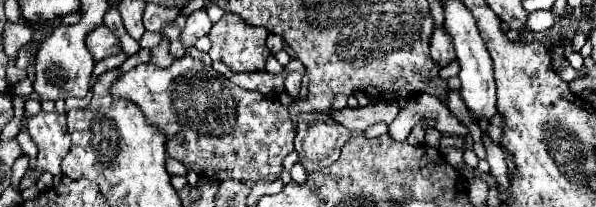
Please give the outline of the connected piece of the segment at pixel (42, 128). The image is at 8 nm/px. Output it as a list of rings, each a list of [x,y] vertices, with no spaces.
[[[40,111],[30,119],[36,119],[36,123],[28,121],[28,133],[32,141],[38,145],[38,165],[34,173],[24,175],[20,189],[36,185],[36,179],[42,171],[50,171],[52,175],[62,175],[60,163],[70,151],[70,133],[66,127],[64,113]]]

